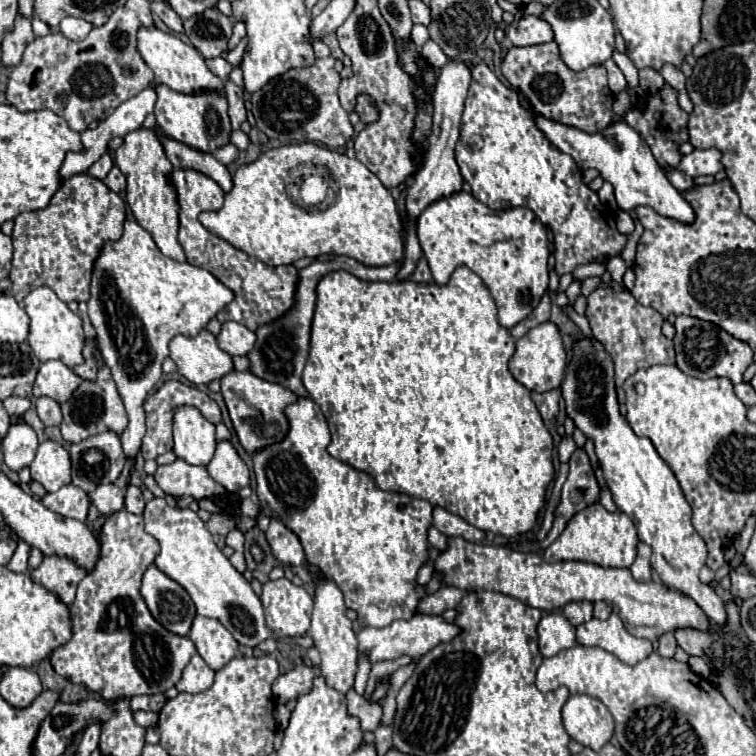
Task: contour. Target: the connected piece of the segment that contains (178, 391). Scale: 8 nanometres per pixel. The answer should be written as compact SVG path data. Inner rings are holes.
M169 380L165 382L155 394L151 394L147 400L145 400L145 414L147 414L147 434L143 436L143 444L141 444L141 454L145 460L155 460L157 456L169 452L173 448L173 438L171 438L171 414L177 406L181 405L193 405L200 410L200 412L213 424L217 424L221 420L221 410L219 406L201 390L193 388L193 386L185 386L177 380Z

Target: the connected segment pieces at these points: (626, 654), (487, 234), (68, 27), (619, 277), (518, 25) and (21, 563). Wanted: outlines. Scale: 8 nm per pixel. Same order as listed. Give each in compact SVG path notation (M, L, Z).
M611 614L609 620L593 618L587 624L581 624L577 628L577 642L583 646L603 648L629 666L635 666L653 652L651 642L631 636L617 614Z
M457 192L447 198L441 198L433 204L429 204L421 216L417 218L417 236L419 244L423 248L423 254L429 262L429 268L433 272L435 284L445 286L449 282L453 270L459 266L467 266L473 270L489 288L491 296L495 298L495 304L499 308L499 324L503 328L513 328L521 320L525 320L533 308L539 304L541 296L547 290L549 284L549 270L547 270L547 260L549 260L549 242L547 242L547 232L541 220L533 214L529 208L509 208L509 210L489 210L485 204L477 202L471 194L467 192Z
M71 16L61 20L61 26L59 26L61 34L67 36L69 40L83 40L91 32L91 28L93 28L93 24L85 22L81 18L71 18Z
M612 257L606 263L606 269L611 274L612 280L617 283L623 283L623 275L627 267L620 257Z
M525 14L521 16L519 22L509 24L507 38L511 40L513 46L535 46L535 44L551 42L553 30L545 20Z
M17 542L17 550L11 558L11 562L7 564L9 570L13 572L27 572L27 558L29 558L29 546L25 546L25 542Z

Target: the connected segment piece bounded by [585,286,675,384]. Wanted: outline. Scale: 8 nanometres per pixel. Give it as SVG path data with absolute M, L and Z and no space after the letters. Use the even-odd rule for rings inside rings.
M599 286L587 298L587 314L593 336L605 346L615 364L615 378L623 384L639 368L655 364L675 364L673 342L663 336L663 318L657 310L641 306L629 292L615 292L609 286Z

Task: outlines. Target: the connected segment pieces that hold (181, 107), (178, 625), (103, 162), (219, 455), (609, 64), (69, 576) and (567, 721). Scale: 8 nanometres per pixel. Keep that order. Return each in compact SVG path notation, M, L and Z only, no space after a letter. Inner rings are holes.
M157 86L157 104L155 116L157 126L173 140L191 146L201 152L215 152L221 146L227 146L231 140L231 122L227 114L227 100L223 96L205 92L205 94L179 94L169 86Z
M151 564L143 574L141 596L157 622L179 636L187 636L195 618L195 604L181 584Z
M105 154L101 160L97 160L97 162L87 170L87 174L93 176L93 178L97 178L97 180L105 180L105 176L109 174L111 168L113 168L113 160L111 160L109 154Z
M221 440L217 442L215 454L211 462L207 464L207 472L213 480L223 484L227 490L237 492L239 488L249 484L249 468L245 462L239 458L237 450L231 446L231 442Z
M607 60L605 68L607 68L607 74L609 74L609 88L611 88L611 92L619 94L619 92L627 90L627 80L625 80L623 72L619 70L619 66L613 60Z
M45 556L41 566L31 570L31 578L45 586L47 590L57 592L59 598L69 606L75 598L77 584L81 582L81 578L85 578L85 570L75 566L67 558Z
M575 694L563 706L563 724L573 740L591 750L601 750L611 740L615 722L601 700Z

